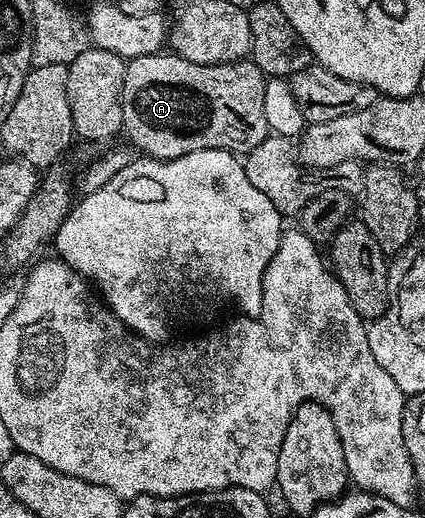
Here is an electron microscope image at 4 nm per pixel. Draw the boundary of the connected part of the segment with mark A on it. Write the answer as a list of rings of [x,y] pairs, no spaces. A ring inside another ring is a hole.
[[[173,54],[137,56],[126,61],[124,70],[124,136],[152,160],[175,160],[205,148],[251,152],[263,147],[271,135],[268,118],[264,118],[267,79],[250,58],[233,64],[197,64]]]

